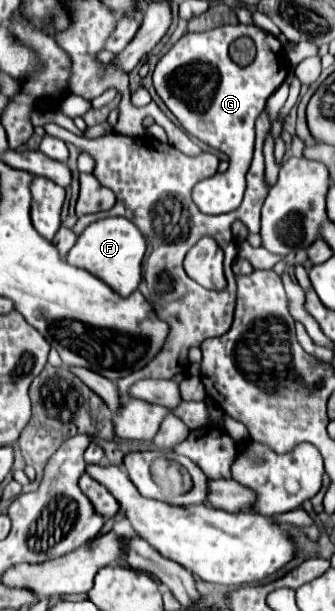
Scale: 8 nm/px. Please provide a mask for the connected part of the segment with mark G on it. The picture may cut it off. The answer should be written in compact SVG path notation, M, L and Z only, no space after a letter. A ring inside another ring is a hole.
M222 25L204 33L188 33L180 37L176 45L156 63L154 89L158 97L164 101L164 105L180 121L186 133L226 153L229 159L228 171L216 173L210 179L204 179L196 183L196 187L192 189L192 199L202 213L220 215L220 213L236 211L240 207L244 191L246 191L246 173L248 173L254 151L254 121L264 109L268 97L284 83L286 75L288 75L288 61L284 57L282 43L274 35L258 29L256 25ZM242 35L248 35L256 43L256 59L248 67L238 67L228 55L230 43Z

